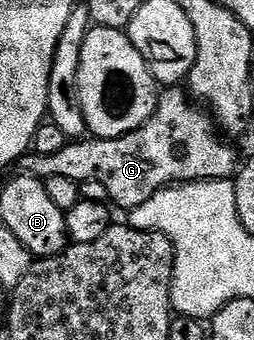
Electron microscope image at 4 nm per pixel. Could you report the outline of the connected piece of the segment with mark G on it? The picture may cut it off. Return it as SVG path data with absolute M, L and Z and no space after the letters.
M187 90L165 91L168 92L156 100L156 111L138 129L117 139L81 137L53 155L29 153L19 160L19 170L42 180L70 177L70 181L81 185L97 183L109 195L107 198L123 209L150 201L154 193L166 187L198 183L202 179L232 179L238 170L236 151L218 130L216 120L203 106L193 102Z

